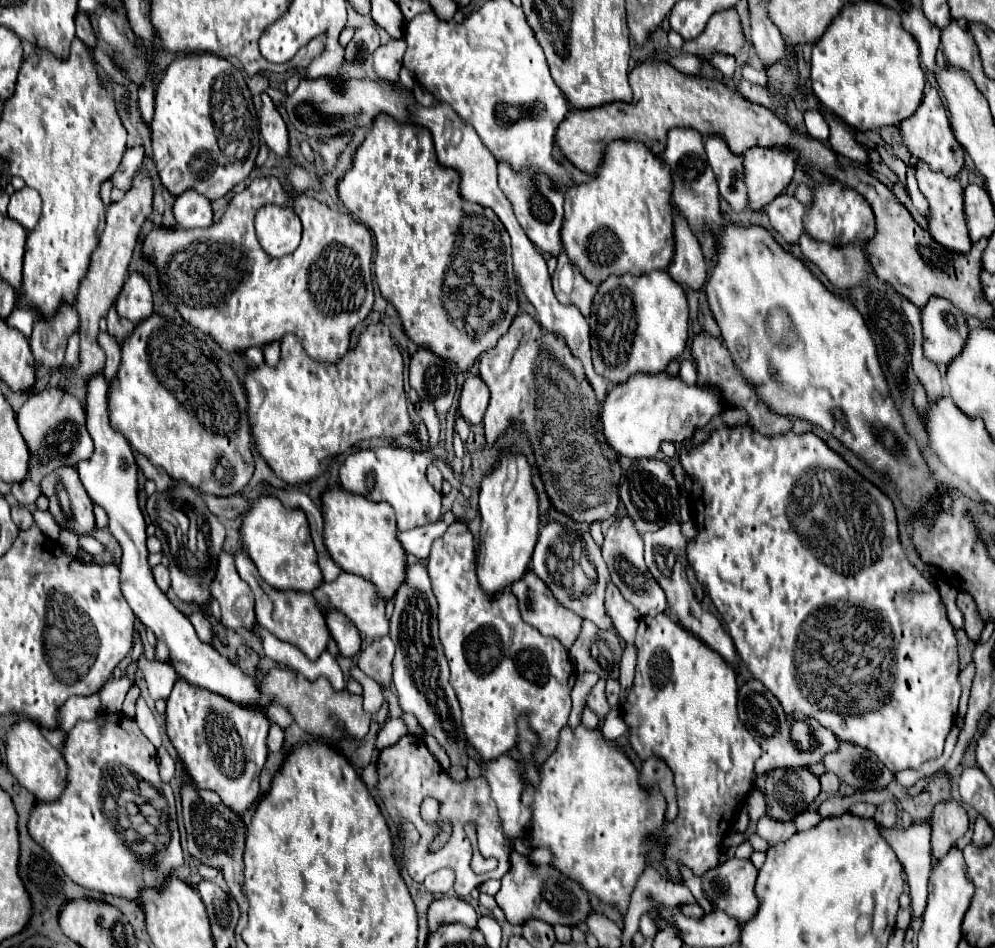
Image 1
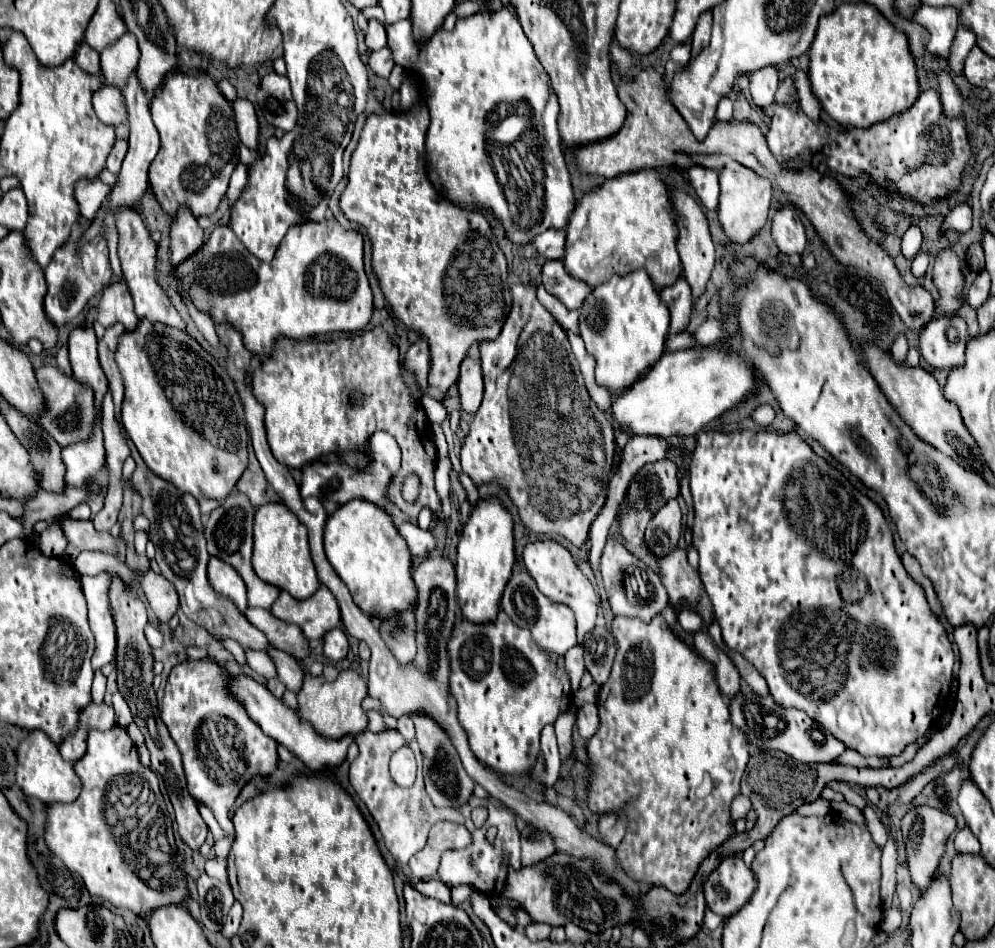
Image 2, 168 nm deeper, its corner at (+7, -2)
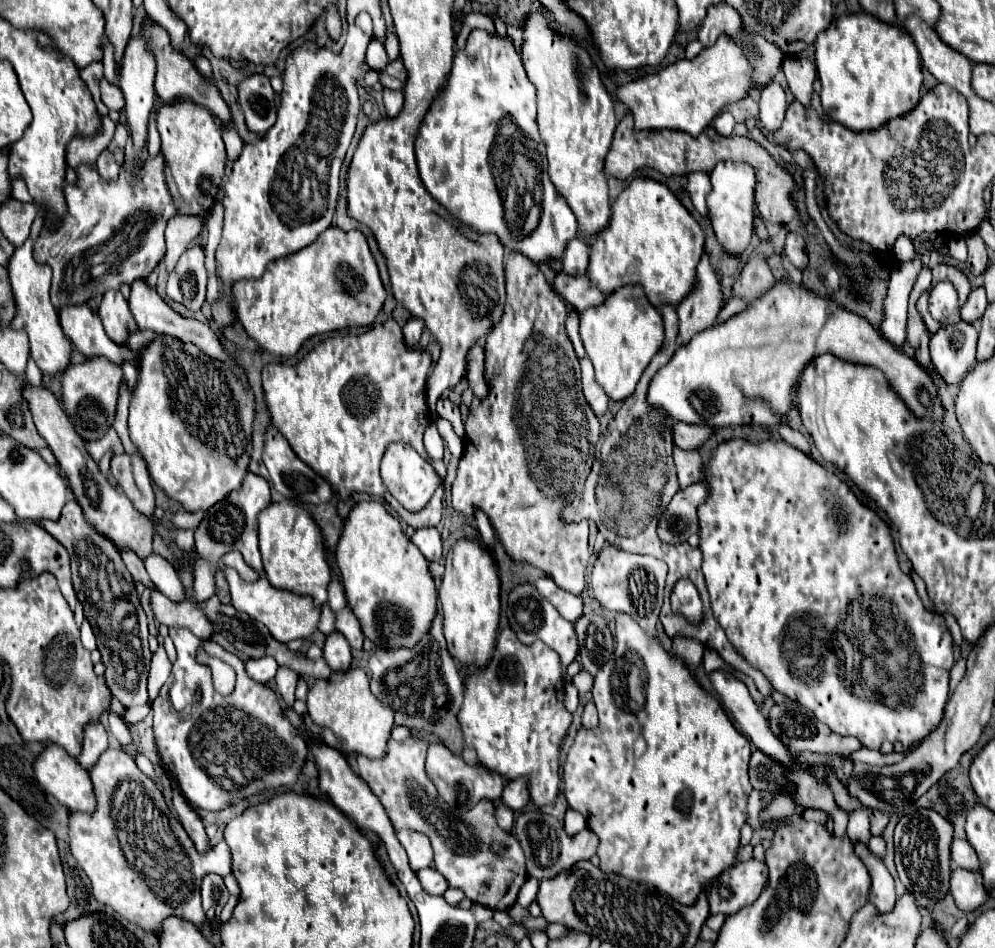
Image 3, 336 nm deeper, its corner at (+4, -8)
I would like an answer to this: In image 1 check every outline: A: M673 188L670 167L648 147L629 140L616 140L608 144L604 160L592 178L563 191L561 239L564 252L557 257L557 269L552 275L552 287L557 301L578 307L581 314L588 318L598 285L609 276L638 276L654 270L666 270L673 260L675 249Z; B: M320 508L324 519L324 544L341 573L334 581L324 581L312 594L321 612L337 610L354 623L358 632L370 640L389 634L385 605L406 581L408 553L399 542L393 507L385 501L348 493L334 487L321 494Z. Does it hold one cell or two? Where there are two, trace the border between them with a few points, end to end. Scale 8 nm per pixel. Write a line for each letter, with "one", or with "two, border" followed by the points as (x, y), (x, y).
A: two, border (564, 251), (578, 270), (597, 286)
B: two, border (342, 571), (352, 572), (368, 580), (386, 602)

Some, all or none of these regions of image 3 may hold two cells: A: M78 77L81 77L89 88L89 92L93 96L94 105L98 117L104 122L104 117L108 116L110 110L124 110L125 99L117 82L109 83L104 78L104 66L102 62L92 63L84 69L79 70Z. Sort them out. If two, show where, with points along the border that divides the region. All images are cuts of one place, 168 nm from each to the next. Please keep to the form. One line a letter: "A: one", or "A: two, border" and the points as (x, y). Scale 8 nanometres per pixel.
A: two, border (104, 78), (99, 82), (100, 100), (108, 111)

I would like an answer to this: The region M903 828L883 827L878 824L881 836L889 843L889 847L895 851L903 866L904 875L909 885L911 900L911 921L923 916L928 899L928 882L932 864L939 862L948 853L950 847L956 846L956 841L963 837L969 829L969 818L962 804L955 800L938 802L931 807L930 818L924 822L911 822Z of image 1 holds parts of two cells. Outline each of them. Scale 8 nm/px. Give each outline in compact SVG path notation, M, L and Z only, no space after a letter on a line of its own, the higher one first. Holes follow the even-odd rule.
M955 800L938 802L931 807L930 847L932 862L939 862L948 853L950 847L956 846L956 841L963 837L969 829L969 818L962 804Z
M928 821L924 822L911 822L903 828L899 827L883 827L878 824L881 836L885 841L889 843L889 847L895 851L895 855L899 858L901 865L903 866L904 875L906 875L906 881L909 885L909 896L911 900L910 913L911 921L915 921L917 917L923 916L928 899L928 882L930 872L932 868L932 854L930 847L930 834L931 825Z

